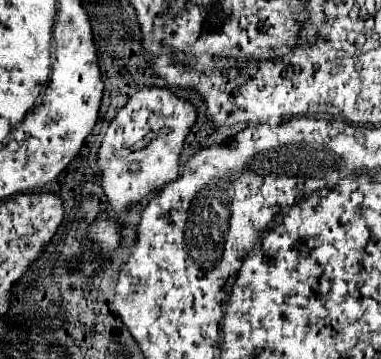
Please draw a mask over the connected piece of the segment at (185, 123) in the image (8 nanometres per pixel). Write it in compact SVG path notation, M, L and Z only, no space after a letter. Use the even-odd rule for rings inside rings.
M148 87L136 91L112 119L98 153L102 187L110 203L110 213L100 215L100 219L90 225L90 241L102 249L102 255L118 249L120 217L124 215L128 203L140 201L156 191L156 187L162 187L178 177L180 153L196 115L196 107L174 95L170 89Z

